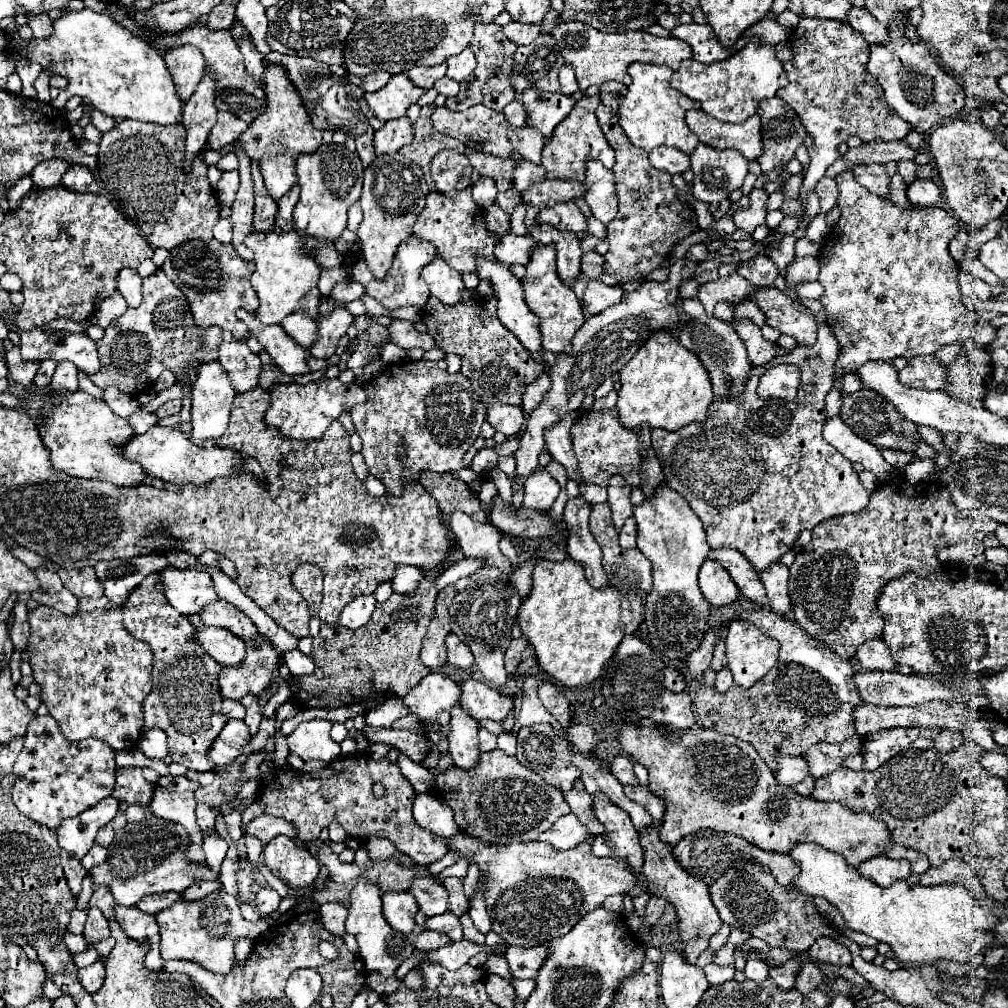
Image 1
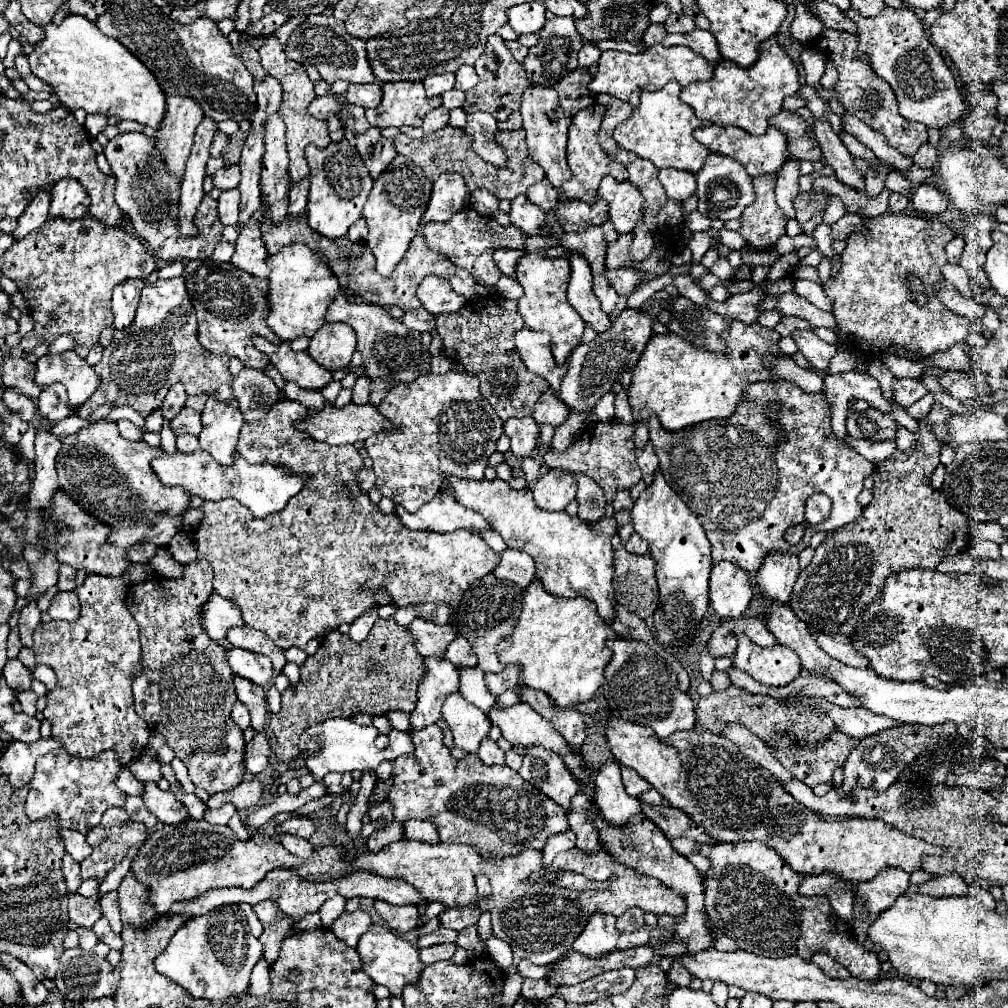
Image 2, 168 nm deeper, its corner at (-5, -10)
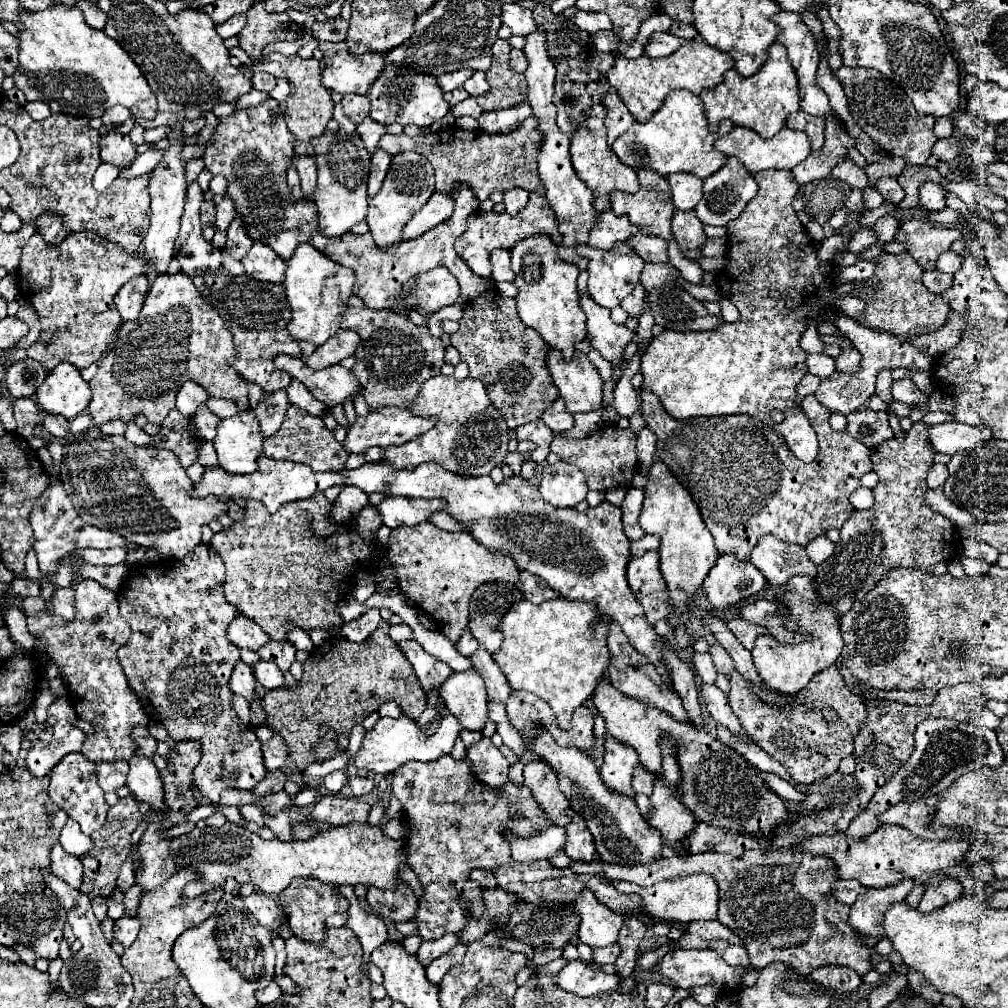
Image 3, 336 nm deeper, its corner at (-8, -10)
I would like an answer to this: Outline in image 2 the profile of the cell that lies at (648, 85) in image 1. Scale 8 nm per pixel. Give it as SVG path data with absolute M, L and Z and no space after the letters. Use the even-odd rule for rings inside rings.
M672 80L658 92L642 92L640 106L616 128L614 140L620 144L620 148L650 160L658 168L678 168L696 174L710 154L710 150L692 136L692 132L702 124L704 122L696 118L692 108L680 100L680 84Z

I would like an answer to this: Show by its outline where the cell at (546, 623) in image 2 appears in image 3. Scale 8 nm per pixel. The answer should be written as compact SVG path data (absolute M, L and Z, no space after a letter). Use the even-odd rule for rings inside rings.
M555 598L543 604L531 604L529 600L521 600L519 604L509 610L499 630L503 632L503 644L499 652L493 656L493 660L499 664L501 672L507 676L509 686L513 690L529 690L543 698L553 712L557 714L559 728L571 728L571 716L573 710L579 708L587 698L591 698L593 690L597 688L599 680L603 678L611 654L607 652L605 638L607 638L607 618L599 612L595 602L583 602L583 600L567 600L567 598Z

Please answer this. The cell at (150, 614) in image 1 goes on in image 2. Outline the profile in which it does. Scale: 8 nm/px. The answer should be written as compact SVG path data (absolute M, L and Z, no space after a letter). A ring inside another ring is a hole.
M194 560L184 566L180 578L164 578L160 574L150 574L148 580L140 584L130 584L126 594L126 606L140 626L142 642L142 672L132 678L132 692L136 702L136 712L148 724L150 730L160 732L174 754L186 764L188 776L194 786L204 788L210 796L218 792L228 792L238 786L244 776L244 734L240 726L232 720L230 712L236 702L232 670L226 660L226 648L212 642L202 626L202 608L212 596L214 572L206 560Z

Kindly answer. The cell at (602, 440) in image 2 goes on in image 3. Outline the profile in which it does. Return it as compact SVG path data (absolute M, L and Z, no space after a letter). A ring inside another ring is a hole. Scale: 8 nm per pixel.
M603 424L593 434L581 440L565 440L561 436L553 438L551 452L555 452L561 460L577 466L591 490L613 490L613 488L629 488L633 484L633 476L637 474L637 456L635 456L635 434L631 428L619 428L617 424Z

